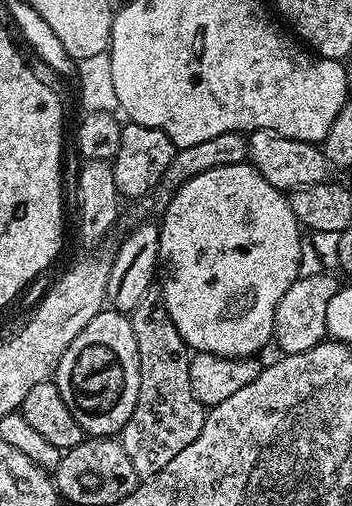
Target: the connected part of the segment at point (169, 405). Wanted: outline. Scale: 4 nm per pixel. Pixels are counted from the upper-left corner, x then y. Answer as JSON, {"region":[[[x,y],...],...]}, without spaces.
{"region":[[[152,289],[129,313],[133,325],[133,337],[137,337],[137,357],[139,358],[139,388],[137,389],[137,405],[133,409],[133,417],[123,427],[121,442],[125,453],[129,453],[129,462],[138,473],[140,480],[152,479],[185,445],[193,445],[203,428],[205,408],[193,397],[193,389],[189,389],[189,361],[192,352],[187,343],[177,333],[177,325],[173,325],[173,317],[163,304],[163,296],[158,290]]]}

